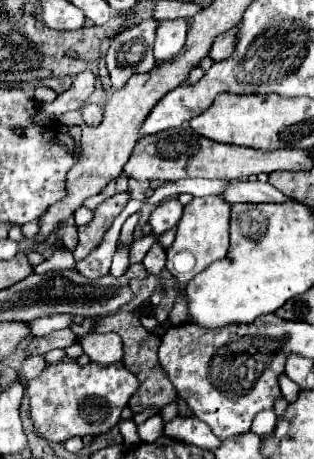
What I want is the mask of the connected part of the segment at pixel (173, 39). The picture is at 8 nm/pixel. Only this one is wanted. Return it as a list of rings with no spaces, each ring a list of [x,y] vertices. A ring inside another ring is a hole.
[[[184,18],[162,22],[158,26],[156,44],[154,44],[156,64],[162,64],[174,58],[182,50],[184,40],[186,40],[186,20]]]

